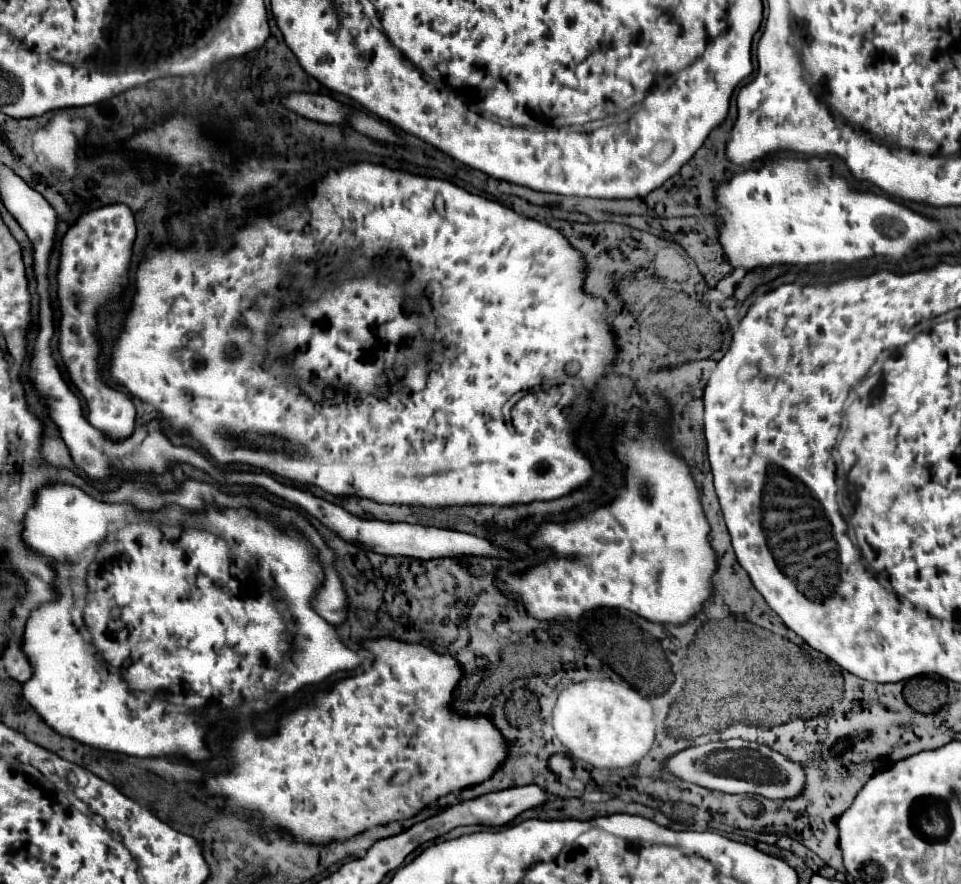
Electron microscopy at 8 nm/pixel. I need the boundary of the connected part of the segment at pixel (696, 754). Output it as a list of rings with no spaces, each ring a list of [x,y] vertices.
[[[746,740],[708,742],[680,750],[664,760],[664,768],[676,778],[682,776],[680,780],[728,794],[748,792],[766,798],[796,798],[804,788],[804,772],[800,764],[790,762],[786,756],[770,750],[764,744]]]

